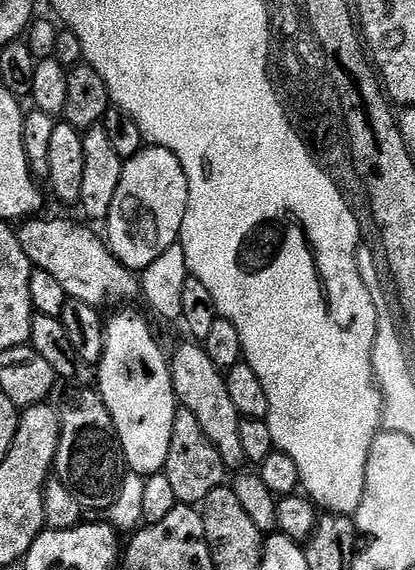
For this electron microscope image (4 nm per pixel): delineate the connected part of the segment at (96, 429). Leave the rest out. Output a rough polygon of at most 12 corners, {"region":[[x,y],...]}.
{"region":[[60,379],[54,473],[84,511],[108,511],[126,472],[95,388]]}

